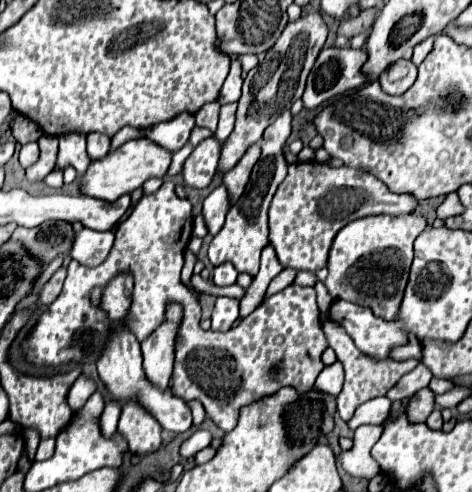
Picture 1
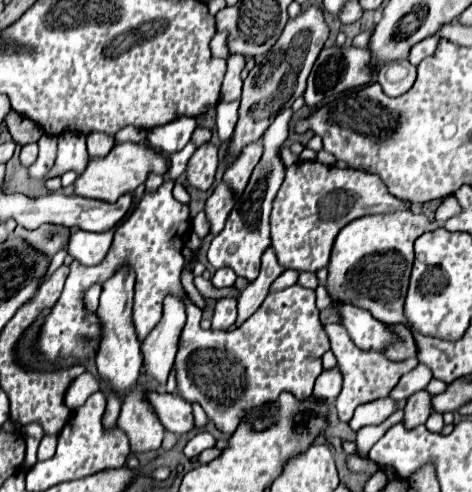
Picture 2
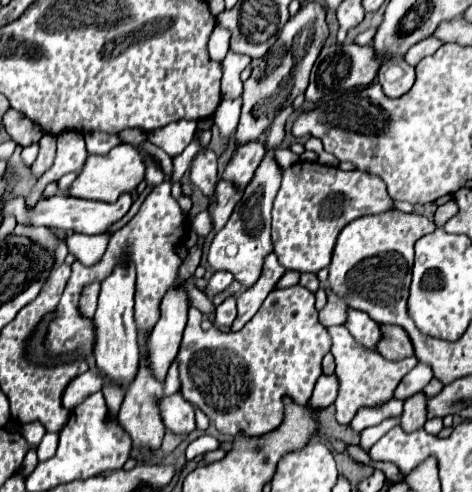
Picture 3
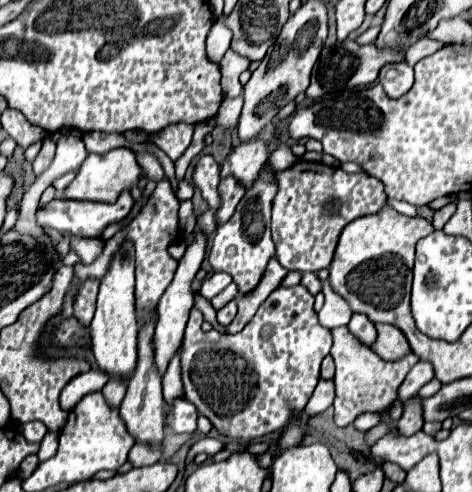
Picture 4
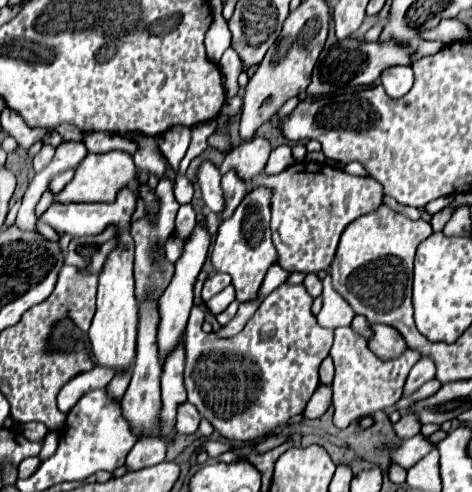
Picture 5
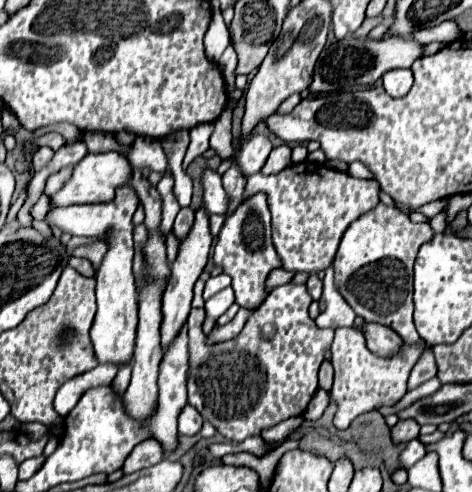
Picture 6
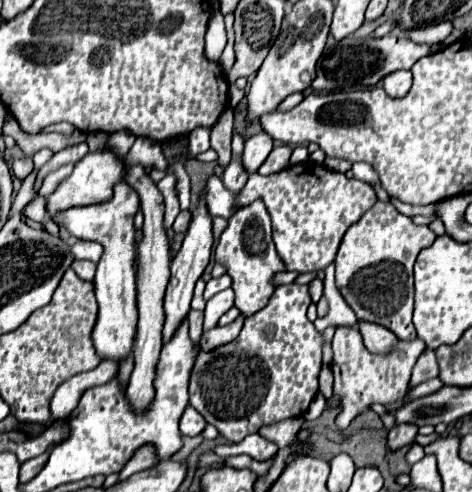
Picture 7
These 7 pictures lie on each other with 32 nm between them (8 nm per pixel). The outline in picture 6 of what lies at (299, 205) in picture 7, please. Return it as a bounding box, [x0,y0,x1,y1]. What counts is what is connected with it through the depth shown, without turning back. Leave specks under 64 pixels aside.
[204,160,380,274]

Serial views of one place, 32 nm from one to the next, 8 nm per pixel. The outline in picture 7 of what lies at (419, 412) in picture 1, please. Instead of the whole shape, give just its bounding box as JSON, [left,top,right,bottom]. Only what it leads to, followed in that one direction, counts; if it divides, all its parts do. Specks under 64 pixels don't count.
[386,424,418,450]

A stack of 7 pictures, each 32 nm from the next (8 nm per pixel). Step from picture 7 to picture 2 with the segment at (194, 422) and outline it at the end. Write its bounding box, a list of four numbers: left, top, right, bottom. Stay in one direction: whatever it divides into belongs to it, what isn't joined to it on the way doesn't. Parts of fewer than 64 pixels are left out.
[148,394,194,434]

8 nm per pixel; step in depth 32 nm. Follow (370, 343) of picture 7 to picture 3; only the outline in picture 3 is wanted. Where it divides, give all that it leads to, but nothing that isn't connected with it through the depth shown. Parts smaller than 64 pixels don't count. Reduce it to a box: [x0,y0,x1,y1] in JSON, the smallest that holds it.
[376,324,414,360]

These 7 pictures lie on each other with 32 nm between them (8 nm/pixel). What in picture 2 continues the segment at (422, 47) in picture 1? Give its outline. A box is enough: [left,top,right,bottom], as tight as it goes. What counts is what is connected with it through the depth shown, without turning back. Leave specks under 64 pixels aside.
[409,36,438,66]

